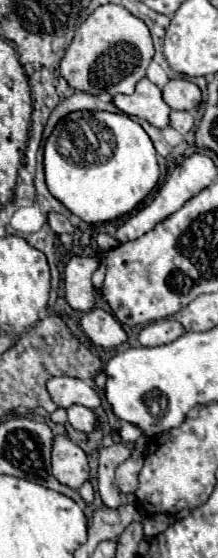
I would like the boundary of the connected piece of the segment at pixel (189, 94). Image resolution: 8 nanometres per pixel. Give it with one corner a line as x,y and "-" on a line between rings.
175,78
163,88
163,98
173,110
193,112
201,104
201,90
187,78

